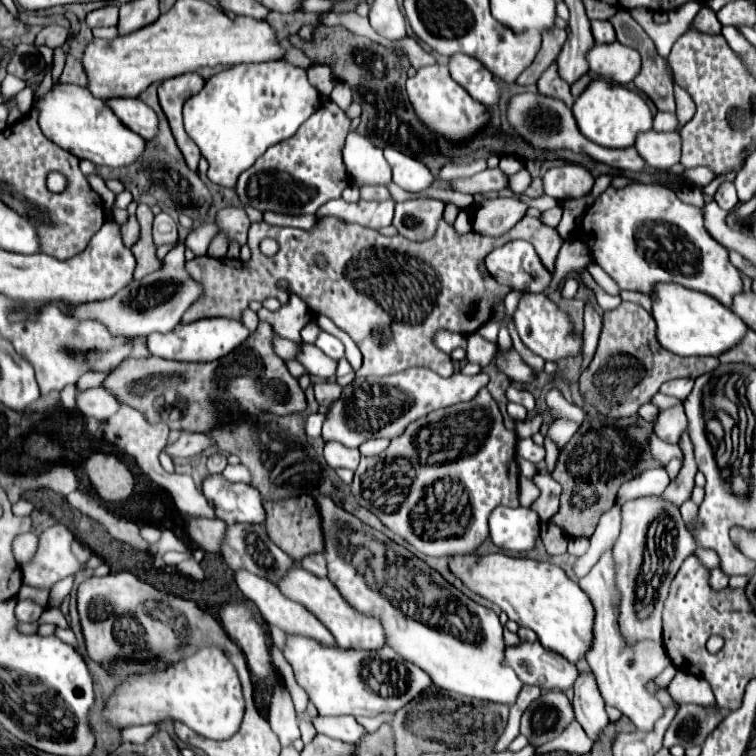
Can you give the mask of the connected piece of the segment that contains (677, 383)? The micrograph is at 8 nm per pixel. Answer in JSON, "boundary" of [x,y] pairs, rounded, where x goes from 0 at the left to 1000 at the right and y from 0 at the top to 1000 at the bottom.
{"boundary":[[[898,500],[898,503],[885,503],[874,511],[874,519],[882,524],[893,524],[898,529],[906,529],[911,519],[917,516],[917,503],[914,500]]]}

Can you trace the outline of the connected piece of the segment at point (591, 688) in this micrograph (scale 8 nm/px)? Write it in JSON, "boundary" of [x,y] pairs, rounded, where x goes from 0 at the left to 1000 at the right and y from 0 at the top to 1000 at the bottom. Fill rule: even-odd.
{"boundary":[[[766,892],[758,913],[761,913],[758,923],[761,952],[771,960],[782,981],[790,981],[795,968],[806,958],[806,950],[800,944],[800,929],[790,913],[784,892]]]}

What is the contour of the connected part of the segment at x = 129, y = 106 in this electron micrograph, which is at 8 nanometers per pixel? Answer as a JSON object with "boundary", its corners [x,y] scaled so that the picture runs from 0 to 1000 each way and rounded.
{"boundary":[[[149,130],[142,132],[142,138],[171,172],[176,172],[192,185],[208,183],[210,156],[192,135],[187,135],[184,130]]]}

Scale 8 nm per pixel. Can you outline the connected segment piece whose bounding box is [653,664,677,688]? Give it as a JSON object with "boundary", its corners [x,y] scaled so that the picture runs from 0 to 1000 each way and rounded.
{"boundary":[[[885,878],[885,881],[882,881],[882,884],[864,899],[864,902],[869,902],[872,910],[882,910],[882,907],[888,905],[888,899],[893,897],[893,892],[896,892],[896,884],[893,884],[890,878]]]}

